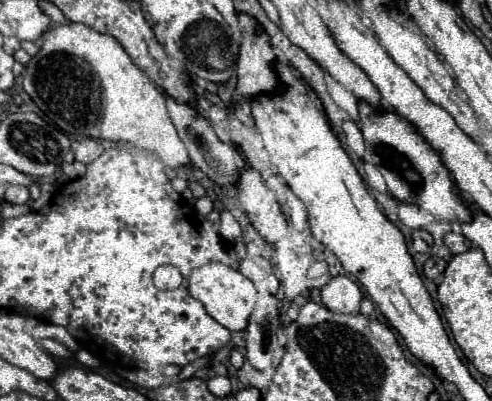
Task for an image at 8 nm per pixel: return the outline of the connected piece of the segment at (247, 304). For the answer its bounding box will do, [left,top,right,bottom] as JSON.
[188,262,258,332]

